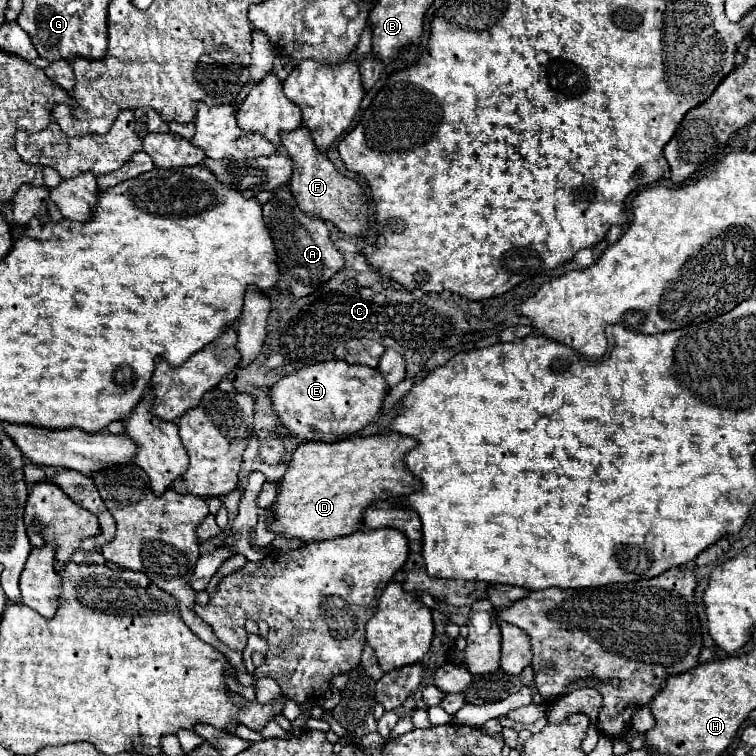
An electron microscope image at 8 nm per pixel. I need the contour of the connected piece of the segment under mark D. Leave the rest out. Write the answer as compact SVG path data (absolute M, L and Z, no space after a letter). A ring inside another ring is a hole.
M398 432L368 438L350 436L332 444L300 444L280 482L270 530L282 538L298 538L302 542L332 540L354 534L362 526L364 510L374 500L408 496L422 488L422 482L404 464L404 454L416 444L416 438Z

